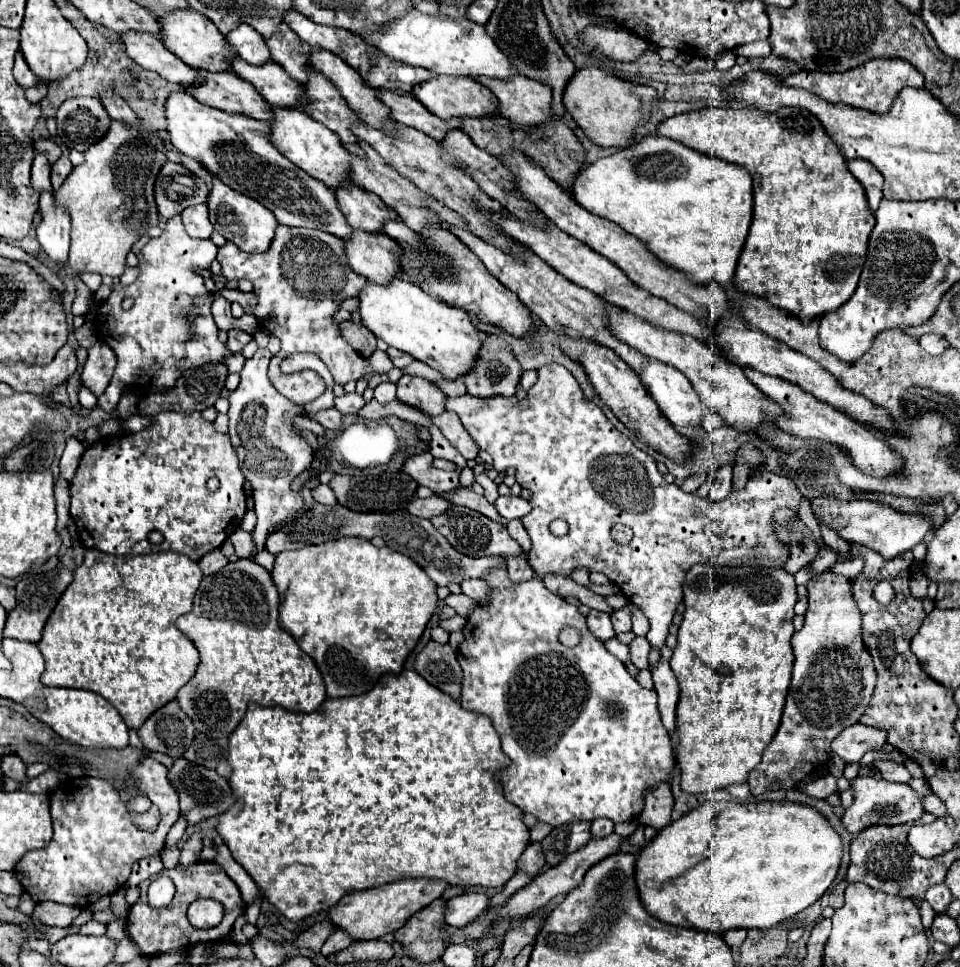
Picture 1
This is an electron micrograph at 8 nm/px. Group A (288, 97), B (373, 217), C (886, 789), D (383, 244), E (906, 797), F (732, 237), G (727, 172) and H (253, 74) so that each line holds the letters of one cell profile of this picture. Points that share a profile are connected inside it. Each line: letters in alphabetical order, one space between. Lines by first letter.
A H
B
C E
D
F G

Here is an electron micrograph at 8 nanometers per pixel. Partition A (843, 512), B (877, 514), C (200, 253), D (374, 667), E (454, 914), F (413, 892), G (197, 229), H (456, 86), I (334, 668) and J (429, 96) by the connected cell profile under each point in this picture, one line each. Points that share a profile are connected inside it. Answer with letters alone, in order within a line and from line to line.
A B
C
D I
E
F
G
H J

